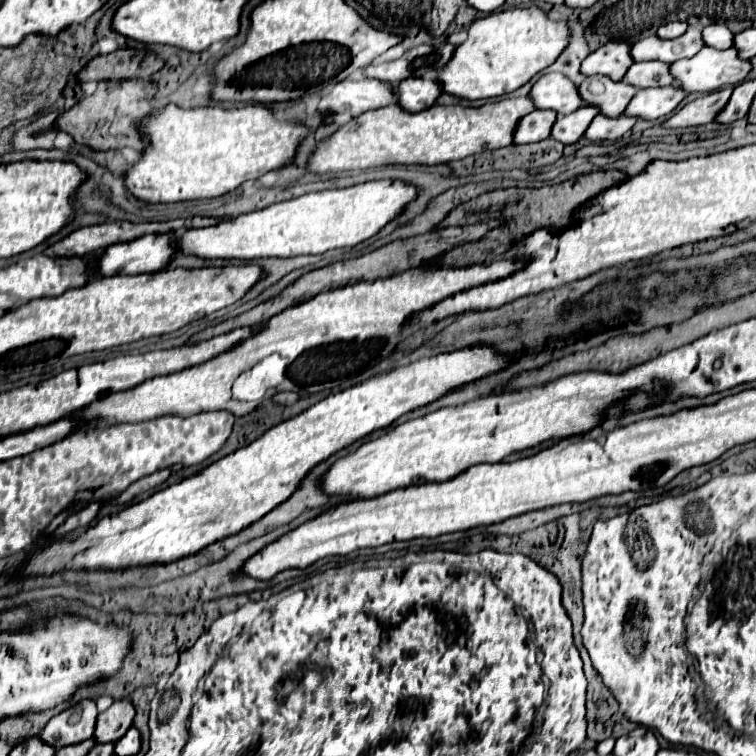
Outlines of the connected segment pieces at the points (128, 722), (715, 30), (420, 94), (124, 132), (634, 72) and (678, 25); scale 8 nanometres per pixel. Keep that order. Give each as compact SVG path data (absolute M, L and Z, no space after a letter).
M129 699L113 701L113 705L97 717L97 727L93 737L97 739L97 743L117 741L133 725L133 719L135 719L135 709Z
M709 25L703 29L703 41L715 49L729 49L733 45L733 33L725 25Z
M411 77L395 85L393 95L397 97L397 105L401 109L417 113L429 109L435 103L435 99L441 95L441 85L437 81Z
M101 81L93 95L81 97L71 109L65 109L53 123L55 129L69 133L75 143L87 145L95 151L131 147L143 151L145 143L137 131L137 121L141 121L149 111L149 101L153 99L157 87L151 81Z
M661 61L633 63L629 67L629 73L625 73L623 81L629 85L637 85L637 89L673 85L673 77L669 75L669 65Z
M675 21L675 23L661 25L659 31L657 31L657 37L661 37L661 39L677 39L677 37L681 37L685 31L687 31L687 25L685 25L683 21Z

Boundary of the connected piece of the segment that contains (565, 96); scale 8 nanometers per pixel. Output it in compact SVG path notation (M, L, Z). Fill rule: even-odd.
M545 73L529 93L537 109L553 109L557 115L569 115L581 105L577 87L561 73Z

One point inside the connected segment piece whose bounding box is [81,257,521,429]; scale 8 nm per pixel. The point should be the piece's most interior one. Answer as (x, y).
(339, 334)

